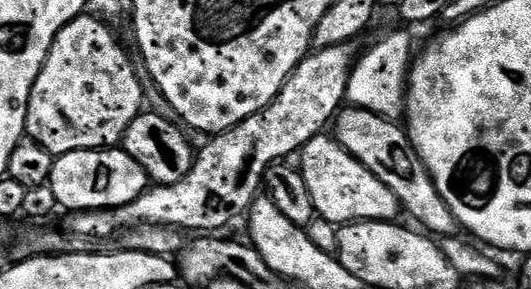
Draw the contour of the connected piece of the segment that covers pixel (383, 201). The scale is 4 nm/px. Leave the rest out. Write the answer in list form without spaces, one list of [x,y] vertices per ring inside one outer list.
[[[323,133],[312,141],[305,143],[302,146],[300,158],[302,158],[300,170],[304,177],[304,182],[308,185],[308,193],[312,193],[312,205],[315,212],[321,218],[335,225],[345,225],[347,223],[381,223],[383,221],[394,221],[399,218],[400,204],[396,193],[392,193],[392,189],[388,189],[388,185],[384,185],[384,181],[380,181],[380,177],[376,177],[360,161],[356,161],[356,157],[349,155],[338,144],[337,139],[331,137],[329,134]]]

